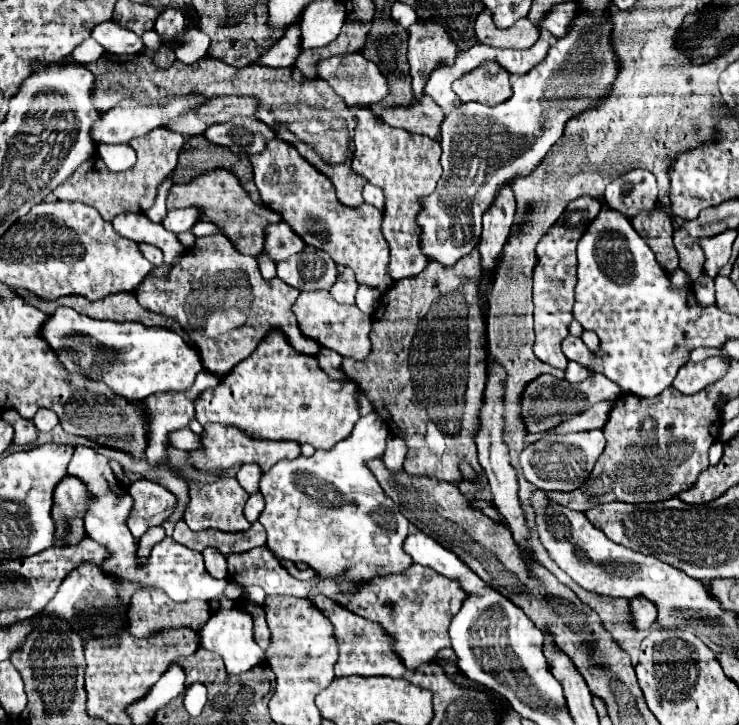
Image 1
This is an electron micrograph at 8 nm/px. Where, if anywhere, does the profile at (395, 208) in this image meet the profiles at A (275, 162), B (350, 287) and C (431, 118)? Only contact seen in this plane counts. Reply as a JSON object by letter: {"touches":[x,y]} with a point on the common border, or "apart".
{"A":{"touches":[388,247]},"B":"apart","C":{"touches":[408,130]}}

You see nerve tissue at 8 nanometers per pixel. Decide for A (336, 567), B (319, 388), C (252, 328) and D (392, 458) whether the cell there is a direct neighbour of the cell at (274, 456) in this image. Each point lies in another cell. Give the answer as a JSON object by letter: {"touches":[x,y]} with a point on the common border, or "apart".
{"A":{"touches":[281,460]},"B":{"touches":[251,435]},"C":"apart","D":"apart"}

